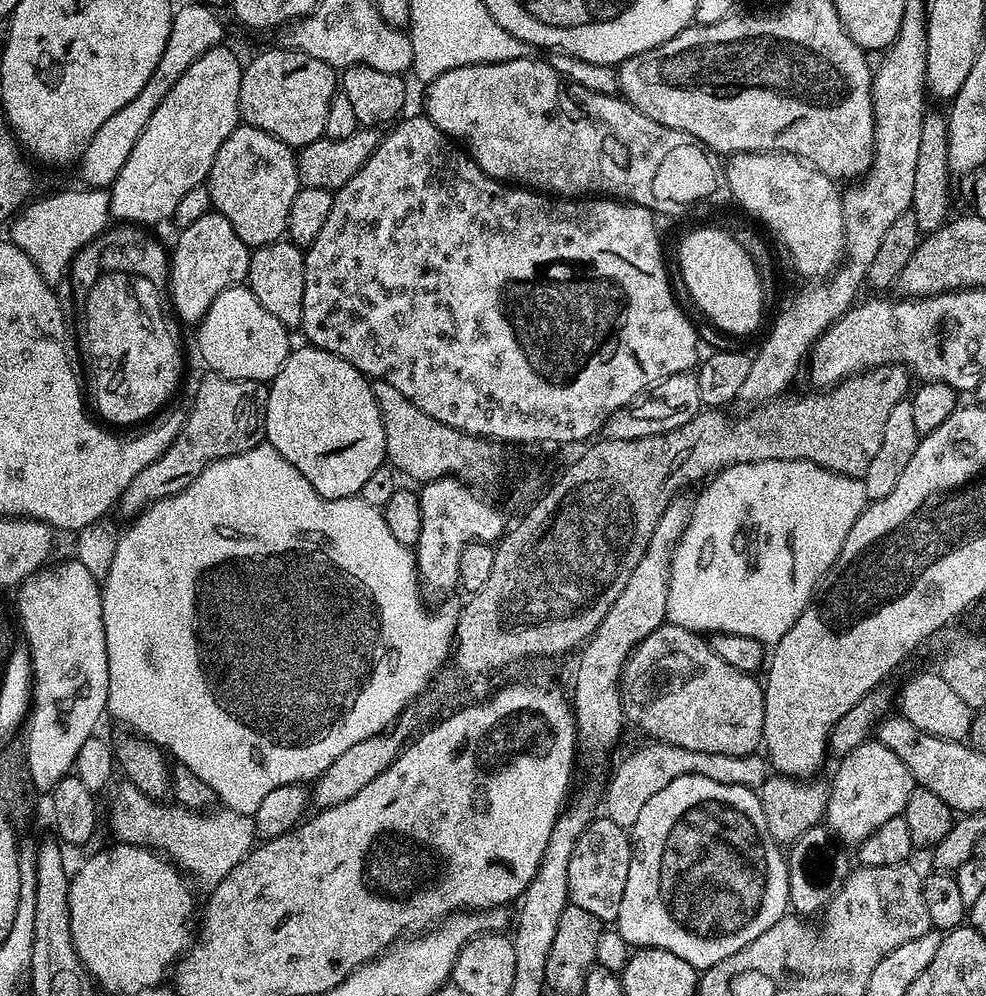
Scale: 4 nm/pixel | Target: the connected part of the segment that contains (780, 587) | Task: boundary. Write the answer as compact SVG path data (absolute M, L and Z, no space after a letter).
M771 460L770 462L758 462L751 466L722 468L704 486L700 497L698 495L695 497L692 506L692 520L686 526L680 541L676 543L676 548L672 552L672 569L666 602L667 623L677 624L686 630L701 634L718 632L746 634L746 638L758 638L766 646L775 646L784 637L786 630L794 626L796 619L803 614L808 603L815 597L820 581L830 571L833 562L840 557L842 542L846 542L846 534L850 534L850 526L854 526L854 522L863 514L869 503L863 479L831 472L809 460Z

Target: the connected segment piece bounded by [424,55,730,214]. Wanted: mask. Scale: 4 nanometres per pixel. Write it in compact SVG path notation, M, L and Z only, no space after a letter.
M526 55L510 62L458 66L427 85L425 115L453 140L462 142L485 174L496 180L547 190L560 198L604 193L651 208L656 214L676 214L683 204L704 204L707 200L720 204L729 199L721 157L694 138L694 134L646 118L646 114L619 95L598 94L586 90L586 86L572 84L547 59L532 59Z

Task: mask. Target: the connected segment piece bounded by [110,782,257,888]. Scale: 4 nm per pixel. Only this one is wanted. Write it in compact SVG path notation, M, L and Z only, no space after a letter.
M121 783L110 810L113 836L121 843L148 847L162 853L206 888L216 887L256 844L255 819L249 813L218 808L201 814L182 805L152 800L133 784Z

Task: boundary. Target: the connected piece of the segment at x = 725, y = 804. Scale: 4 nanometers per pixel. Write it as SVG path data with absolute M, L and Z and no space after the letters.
M683 776L674 778L670 786L658 790L642 811L638 814L638 822L630 830L632 857L629 874L626 875L626 890L622 894L622 906L618 906L618 918L614 928L620 932L633 949L661 948L670 950L670 954L678 954L678 958L686 958L690 966L703 970L722 962L722 958L730 958L730 954L738 954L742 946L750 946L758 934L770 930L774 922L778 922L789 911L788 903L788 861L781 845L776 843L770 834L770 826L766 826L766 814L762 814L762 802L753 789L746 786L725 786L723 782L714 782L705 776Z

